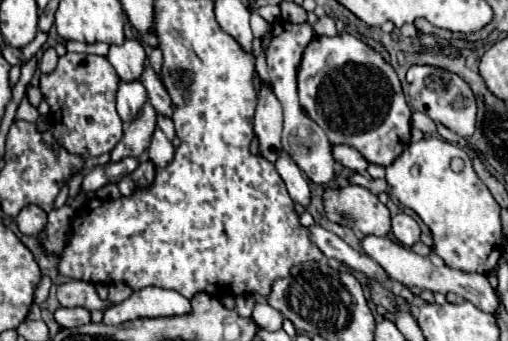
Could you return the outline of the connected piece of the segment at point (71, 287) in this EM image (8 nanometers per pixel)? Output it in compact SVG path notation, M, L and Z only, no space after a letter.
M69 281L57 287L57 299L63 307L85 307L89 311L109 307L109 301L101 301L97 297L95 285L87 281Z

